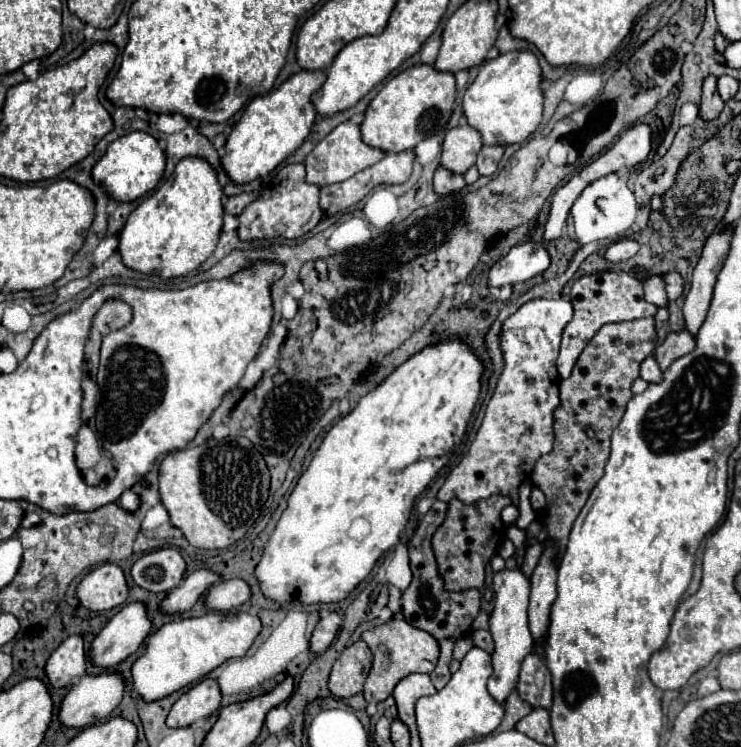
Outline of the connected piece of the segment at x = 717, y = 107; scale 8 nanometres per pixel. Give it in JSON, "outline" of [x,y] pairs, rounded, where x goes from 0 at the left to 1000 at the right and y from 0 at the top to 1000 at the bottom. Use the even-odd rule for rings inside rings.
{"outline":[[[954,102],[949,107],[949,129],[946,129],[946,139],[943,139],[946,161],[957,163],[957,161],[968,158],[973,153],[976,142],[978,142],[978,137],[968,126],[968,104],[965,102]]]}

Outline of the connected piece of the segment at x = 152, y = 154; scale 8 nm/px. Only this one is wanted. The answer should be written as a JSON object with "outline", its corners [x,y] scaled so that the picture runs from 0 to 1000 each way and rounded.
{"outline":[[[177,177],[147,193],[142,209],[126,222],[123,236],[126,244],[134,246],[152,268],[179,270],[212,249],[212,244],[220,236],[220,228],[223,228],[223,206],[215,190],[196,177]]]}

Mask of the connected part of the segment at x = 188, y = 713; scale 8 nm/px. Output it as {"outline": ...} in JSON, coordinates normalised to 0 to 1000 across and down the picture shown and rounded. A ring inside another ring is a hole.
{"outline":[[[277,908],[255,921],[231,948],[225,959],[228,975],[258,972],[260,967],[285,959],[298,945],[298,924],[293,910]]]}

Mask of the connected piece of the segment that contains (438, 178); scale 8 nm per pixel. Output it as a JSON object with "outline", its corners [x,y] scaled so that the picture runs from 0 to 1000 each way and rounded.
{"outline":[[[590,225],[587,238],[584,238],[584,254],[592,262],[609,260],[609,257],[619,257],[622,252],[628,252],[628,241],[622,233],[611,233],[601,225]]]}

